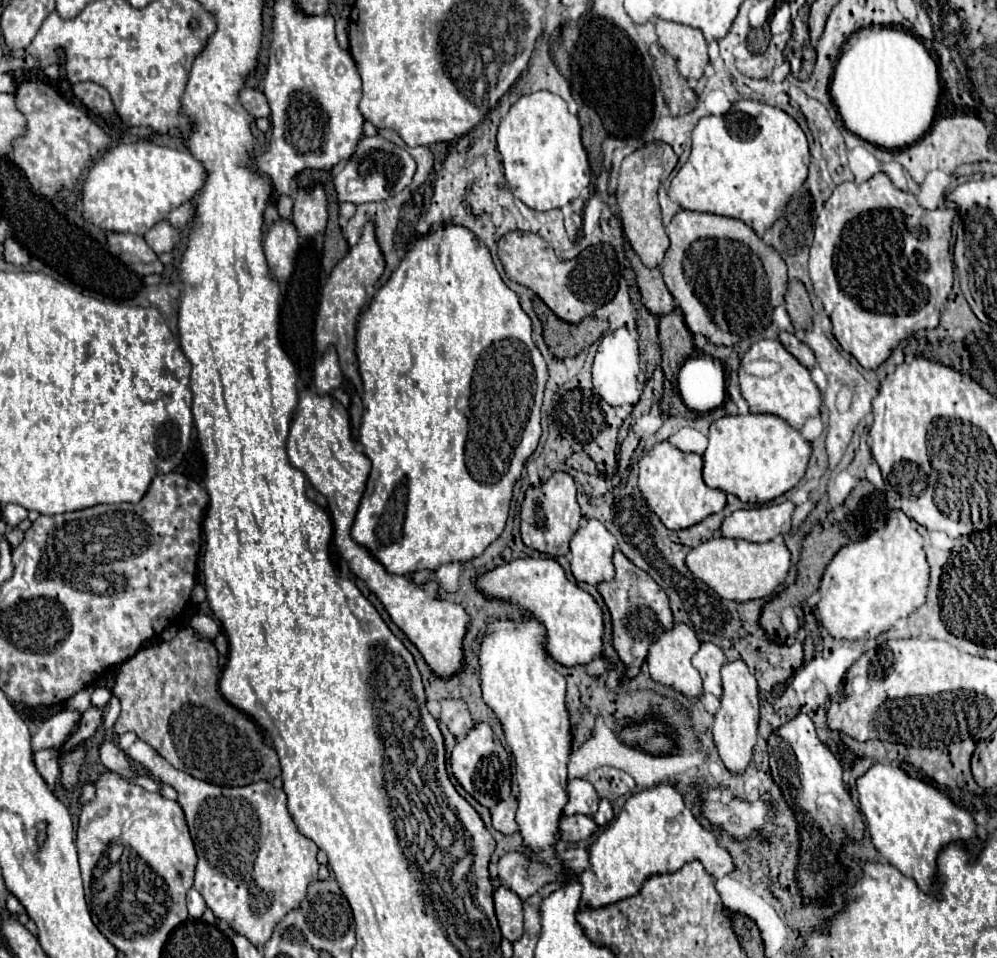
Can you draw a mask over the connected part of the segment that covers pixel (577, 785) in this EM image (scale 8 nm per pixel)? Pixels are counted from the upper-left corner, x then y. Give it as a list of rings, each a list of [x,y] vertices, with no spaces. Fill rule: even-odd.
[[[573,778],[573,780],[569,780],[567,790],[569,790],[569,802],[563,808],[565,816],[571,816],[571,814],[593,816],[597,812],[599,796],[591,782],[587,782],[583,778]]]

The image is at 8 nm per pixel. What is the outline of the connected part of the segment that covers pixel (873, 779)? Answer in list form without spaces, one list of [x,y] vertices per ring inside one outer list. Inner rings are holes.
[[[875,762],[863,776],[857,778],[859,810],[867,820],[871,840],[883,860],[893,864],[901,874],[913,878],[921,890],[933,892],[933,878],[937,874],[937,854],[951,840],[963,840],[979,850],[981,840],[975,832],[973,816],[957,808],[935,786],[907,776],[895,764]]]

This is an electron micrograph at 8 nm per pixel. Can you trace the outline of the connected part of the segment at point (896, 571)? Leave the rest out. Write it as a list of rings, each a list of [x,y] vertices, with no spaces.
[[[893,510],[881,530],[861,542],[843,546],[827,566],[819,588],[823,598],[817,604],[821,624],[833,638],[877,638],[925,602],[927,586],[929,564],[923,552],[923,538],[905,512]]]

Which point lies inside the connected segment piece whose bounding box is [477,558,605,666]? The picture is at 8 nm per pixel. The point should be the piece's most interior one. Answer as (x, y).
(574, 621)

